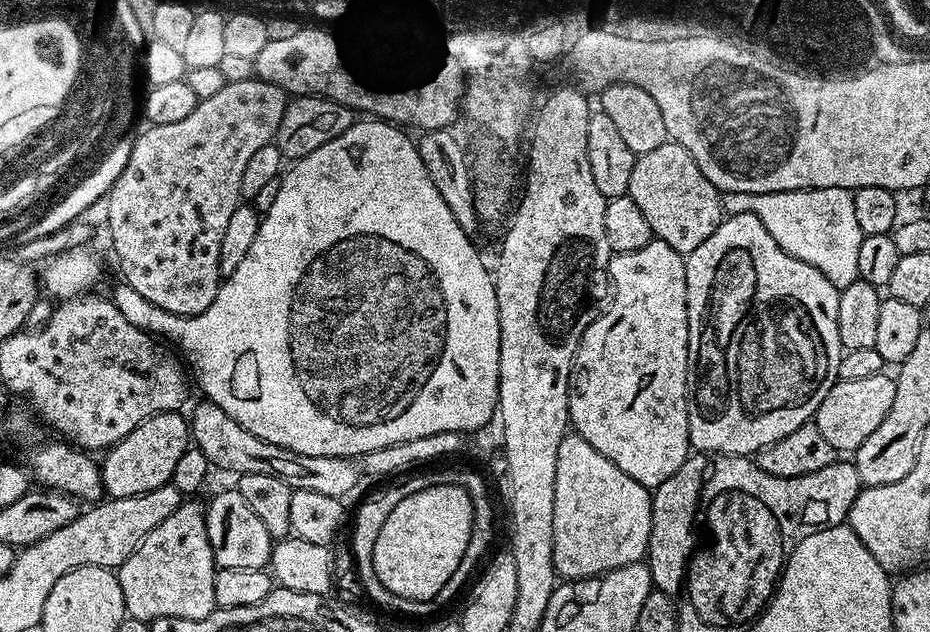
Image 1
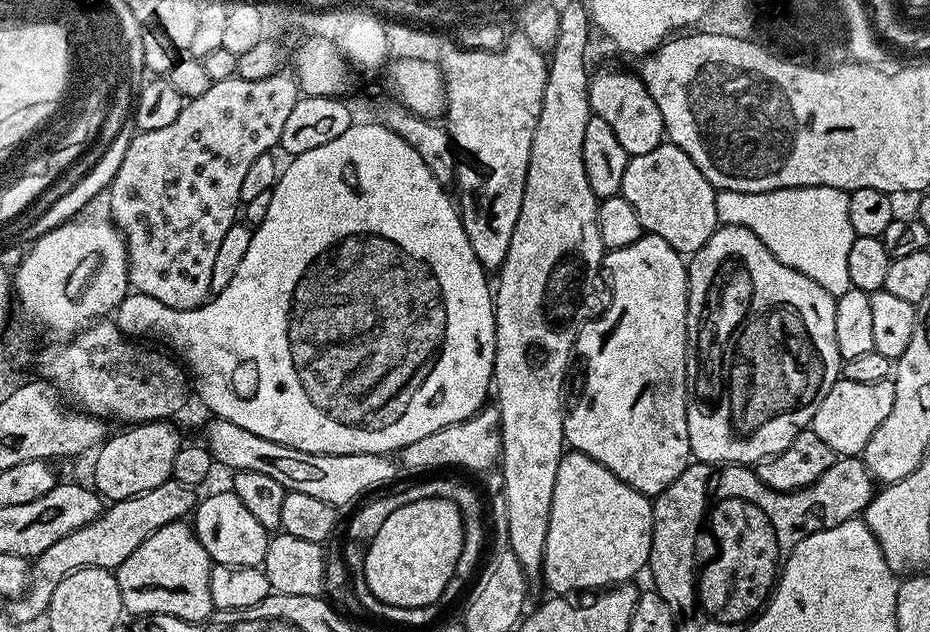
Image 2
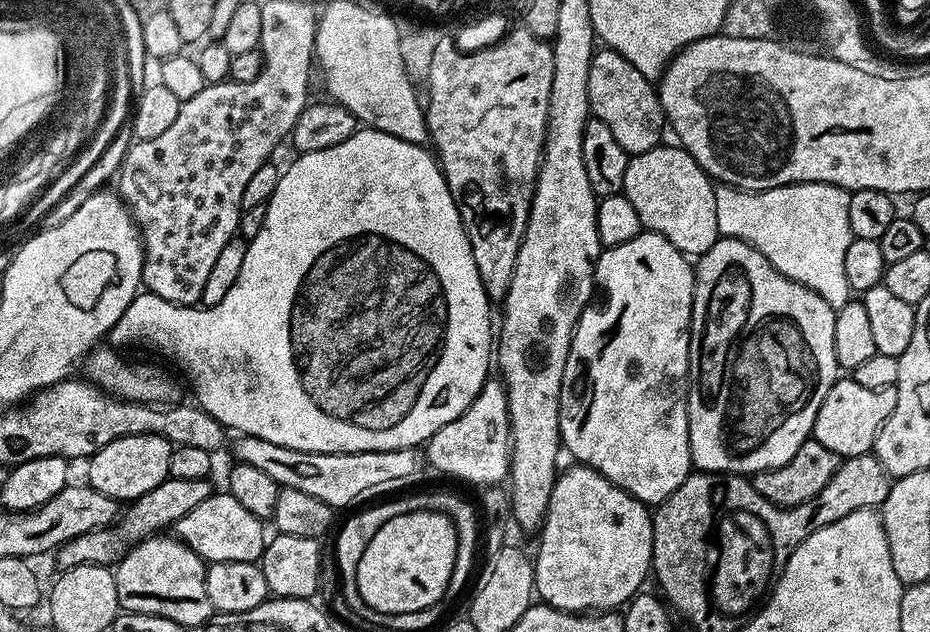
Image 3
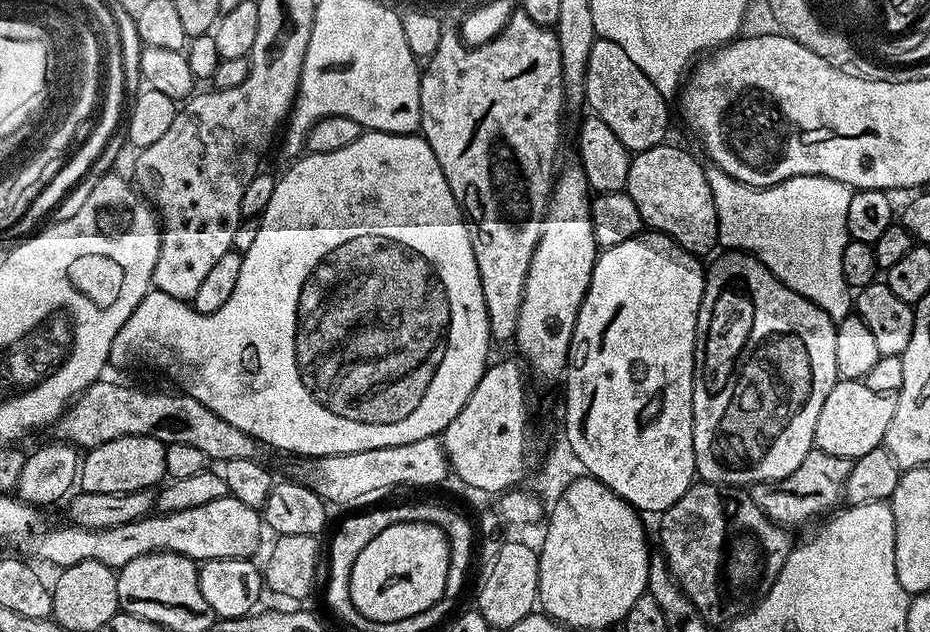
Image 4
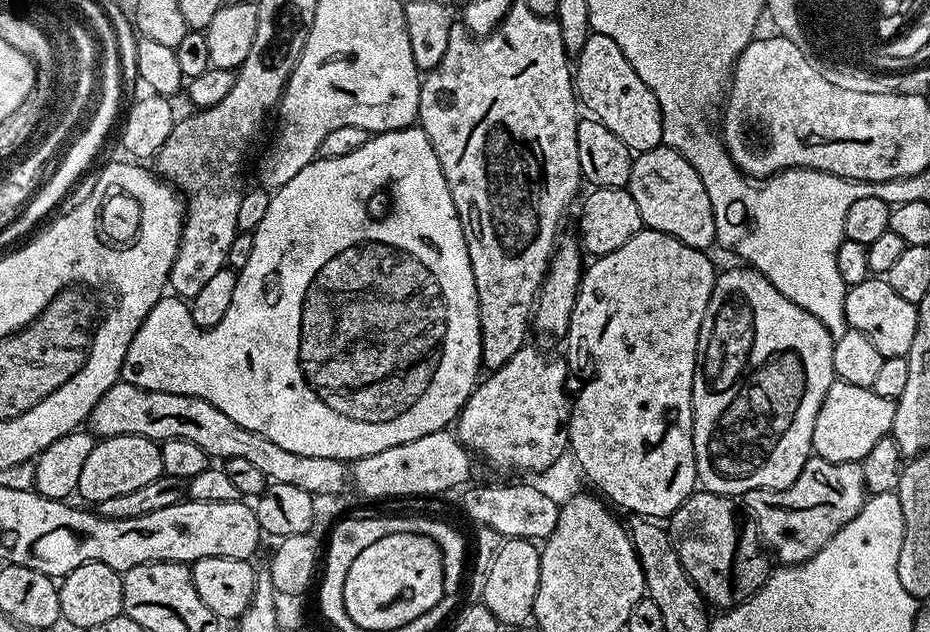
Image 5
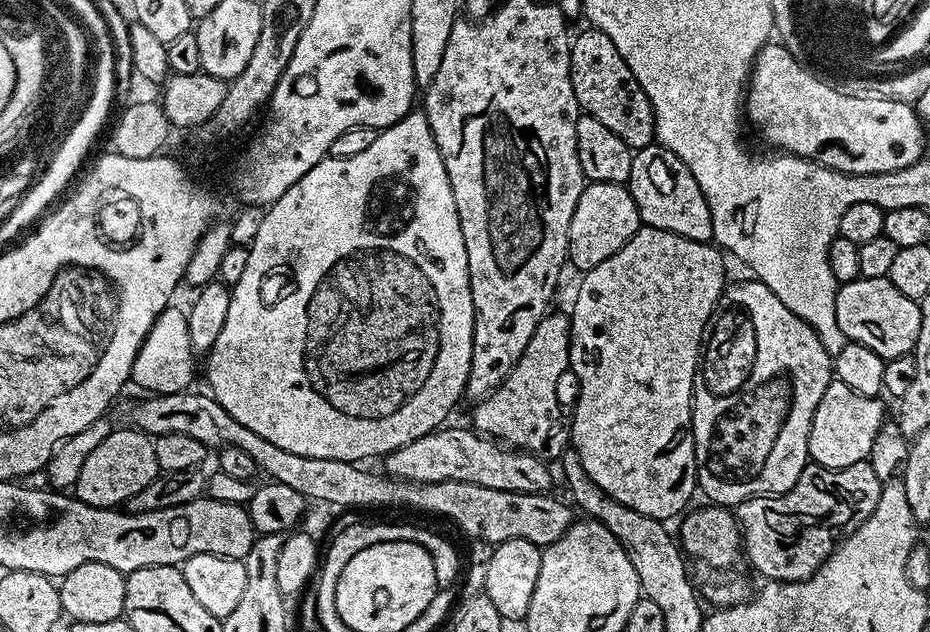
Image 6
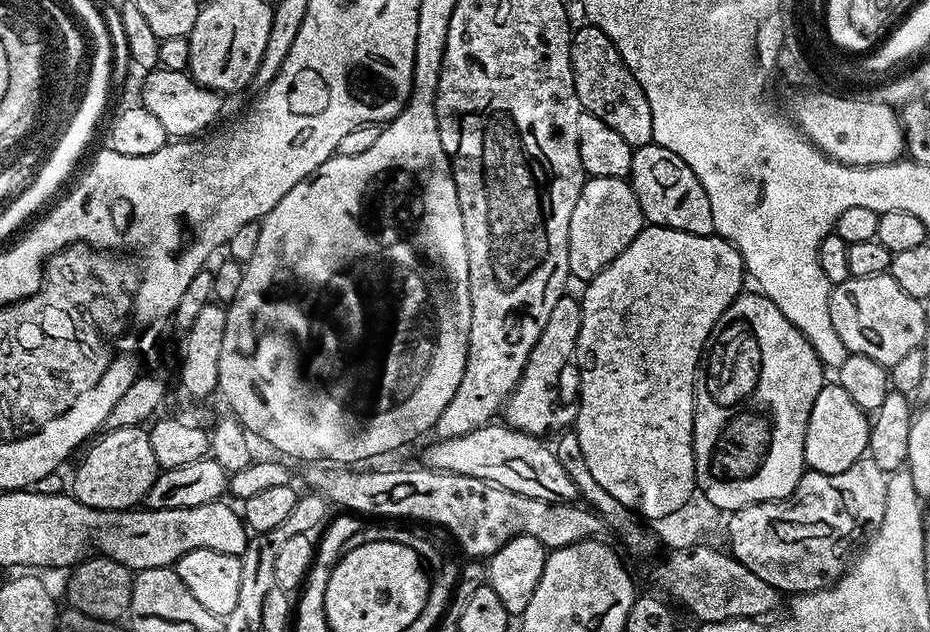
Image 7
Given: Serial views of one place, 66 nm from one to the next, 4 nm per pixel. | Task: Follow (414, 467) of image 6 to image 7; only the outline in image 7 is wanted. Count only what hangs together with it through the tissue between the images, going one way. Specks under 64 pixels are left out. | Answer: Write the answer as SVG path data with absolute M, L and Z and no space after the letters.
M503 422L484 424L478 430L470 430L470 434L451 436L445 440L433 439L432 445L424 452L423 467L433 468L435 472L450 474L466 474L466 478L482 478L491 484L502 486L506 490L514 490L514 494L526 494L526 498L542 498L542 502L558 502L570 504L577 499L576 487L566 474L566 469L558 463L555 451L544 445L539 436L531 436L508 427Z

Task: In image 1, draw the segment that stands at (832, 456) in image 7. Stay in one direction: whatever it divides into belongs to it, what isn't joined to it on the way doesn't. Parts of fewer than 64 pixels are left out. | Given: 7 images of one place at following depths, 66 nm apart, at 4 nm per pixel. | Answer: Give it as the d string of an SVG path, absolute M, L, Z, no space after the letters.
M884 372L874 374L870 378L857 378L855 382L837 379L835 386L826 394L826 398L822 398L814 423L818 430L822 430L826 442L830 442L830 446L836 448L837 453L855 453L856 449L862 446L862 442L866 442L866 438L870 438L874 430L878 430L882 418L890 414L890 406L894 406L895 393L895 379Z

